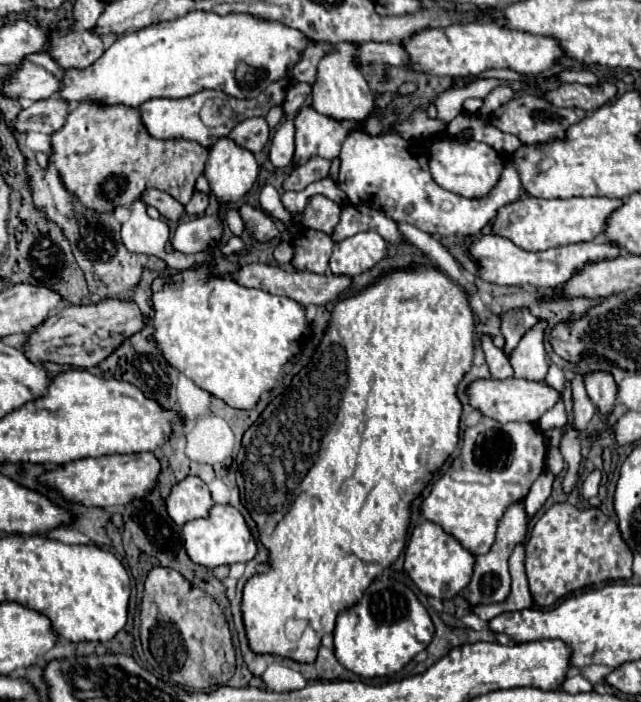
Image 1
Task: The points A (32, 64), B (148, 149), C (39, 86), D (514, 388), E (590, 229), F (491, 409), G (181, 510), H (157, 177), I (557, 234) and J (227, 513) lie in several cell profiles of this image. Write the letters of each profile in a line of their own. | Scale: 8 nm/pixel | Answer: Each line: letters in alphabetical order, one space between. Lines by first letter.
A C
B H
D F
E I
G
J

